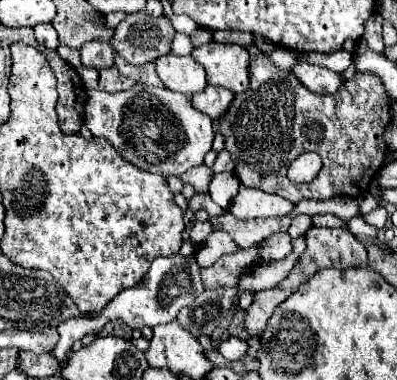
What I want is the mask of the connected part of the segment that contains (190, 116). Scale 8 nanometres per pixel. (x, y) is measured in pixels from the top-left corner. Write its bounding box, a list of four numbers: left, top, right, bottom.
[85,83,213,175]

